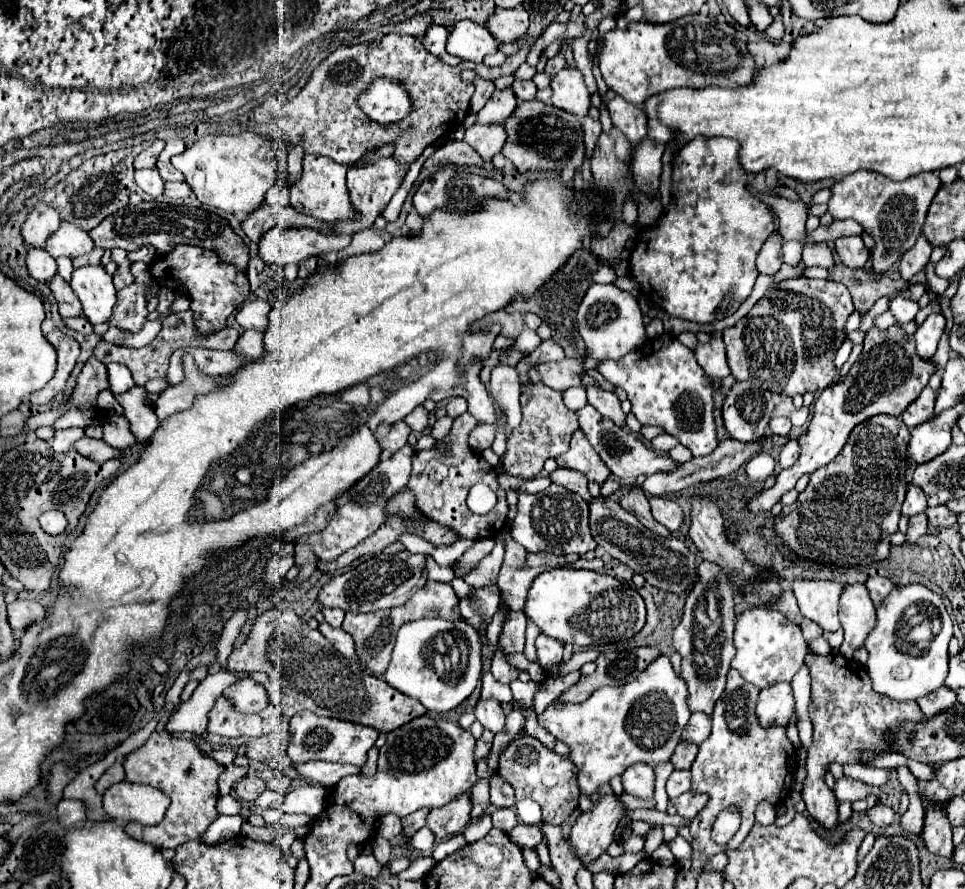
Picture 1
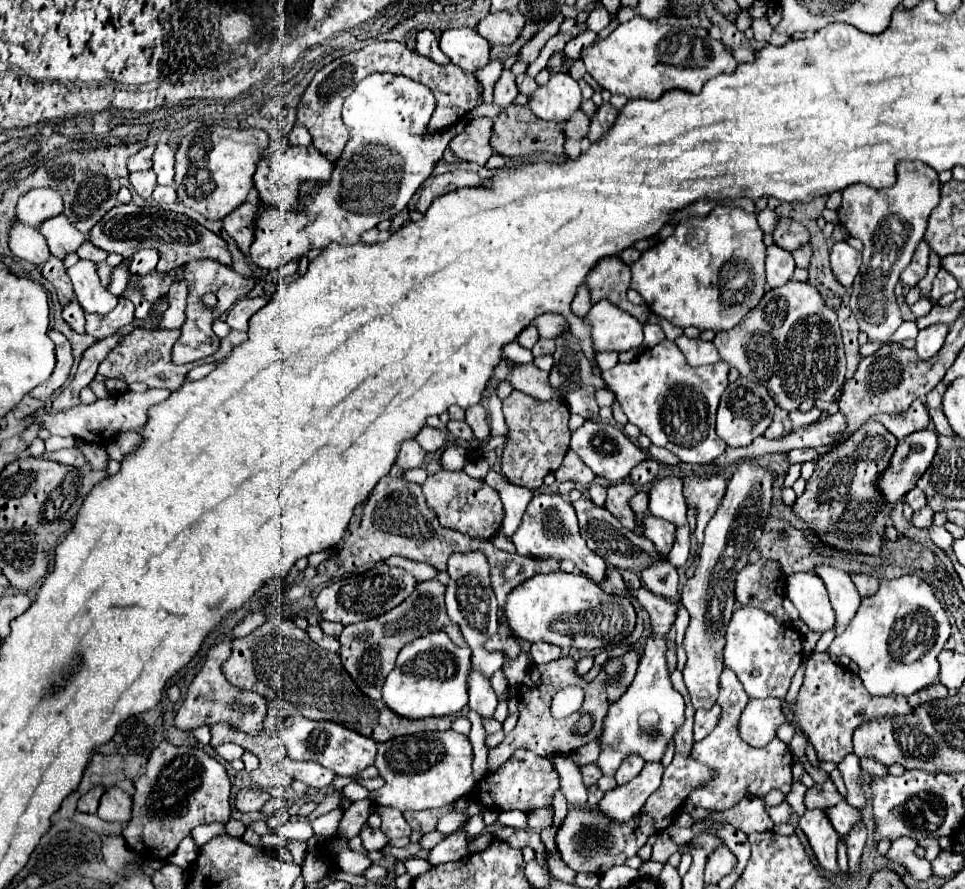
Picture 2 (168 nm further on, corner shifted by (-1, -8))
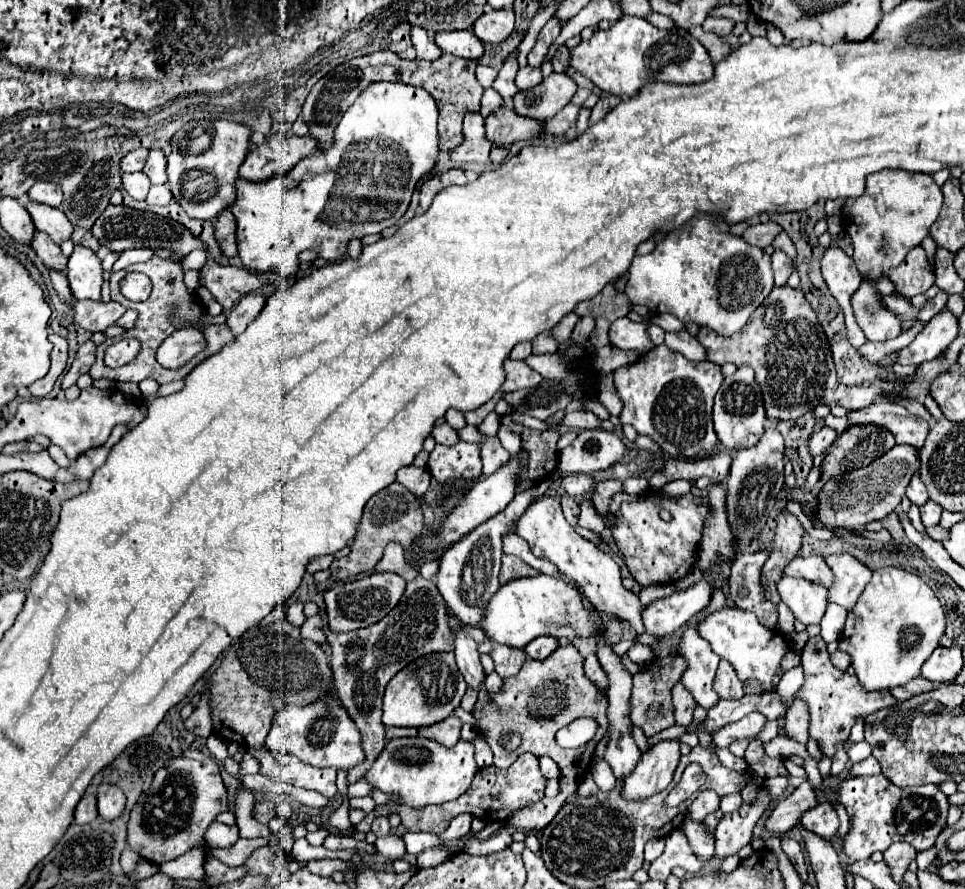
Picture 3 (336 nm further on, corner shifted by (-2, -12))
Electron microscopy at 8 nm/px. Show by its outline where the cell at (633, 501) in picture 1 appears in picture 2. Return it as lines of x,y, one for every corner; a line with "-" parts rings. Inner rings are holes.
628,482
608,486
608,512
620,520
630,530
638,532
638,520
634,518
634,512
628,506
628,500
636,494
636,488

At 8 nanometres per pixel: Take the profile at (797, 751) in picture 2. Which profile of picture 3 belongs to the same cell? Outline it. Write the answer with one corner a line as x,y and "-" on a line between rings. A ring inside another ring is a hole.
797,700
793,702
785,716
785,730
788,736
795,741
806,744
809,739
809,712
807,712
807,704

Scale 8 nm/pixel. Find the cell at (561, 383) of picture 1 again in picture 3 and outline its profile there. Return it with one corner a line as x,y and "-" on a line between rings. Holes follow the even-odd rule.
511,358
505,360
505,372
507,372
507,380
501,386
505,394
521,390
521,388
535,388
541,380
541,376
535,370
531,370
527,364
519,360
511,360

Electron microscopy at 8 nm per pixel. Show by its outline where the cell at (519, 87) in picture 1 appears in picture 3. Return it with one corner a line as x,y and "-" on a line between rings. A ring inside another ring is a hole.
525,66
525,68
519,68
517,78
515,78
515,84
517,84
519,90
527,90
527,88
535,88
541,80
543,78
541,78
541,70
539,68

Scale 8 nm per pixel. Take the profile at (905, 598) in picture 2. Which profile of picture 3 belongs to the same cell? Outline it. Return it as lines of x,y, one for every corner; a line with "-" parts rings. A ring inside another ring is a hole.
881,568
849,612
839,650
851,656
851,666
869,692
903,686
921,676
923,662
945,634
945,612
935,592
917,576
901,568

